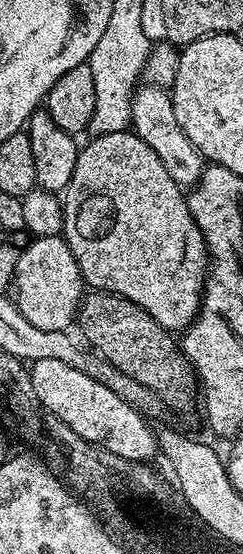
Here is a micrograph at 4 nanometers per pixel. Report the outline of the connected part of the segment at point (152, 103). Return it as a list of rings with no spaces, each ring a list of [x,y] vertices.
[[[145,84],[145,87],[138,87],[132,96],[132,116],[130,129],[141,140],[145,140],[145,144],[149,144],[149,148],[153,148],[153,152],[157,152],[157,160],[161,160],[161,164],[165,164],[165,172],[169,172],[169,176],[173,176],[173,180],[177,185],[190,188],[199,181],[199,177],[203,175],[205,159],[197,152],[197,148],[193,148],[193,144],[185,136],[185,132],[181,132],[181,128],[177,124],[177,112],[173,112],[172,100],[170,93],[155,84]]]

